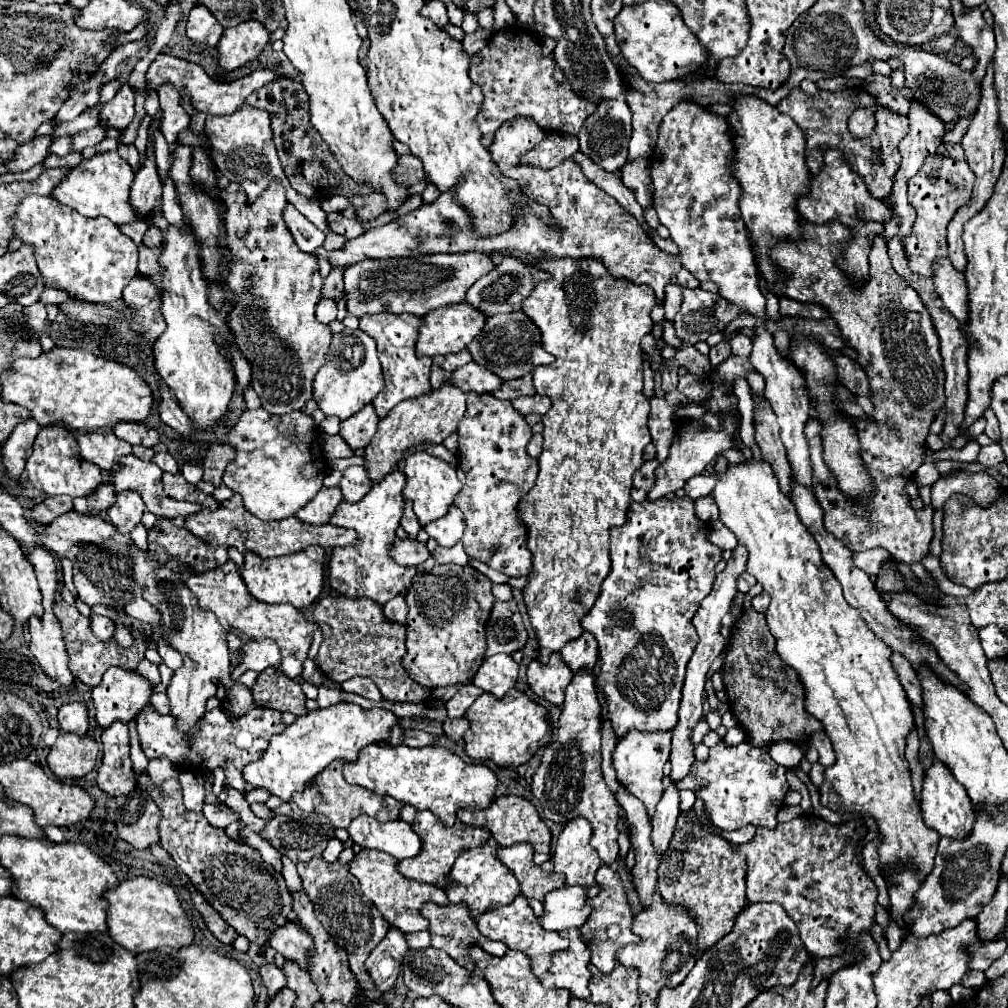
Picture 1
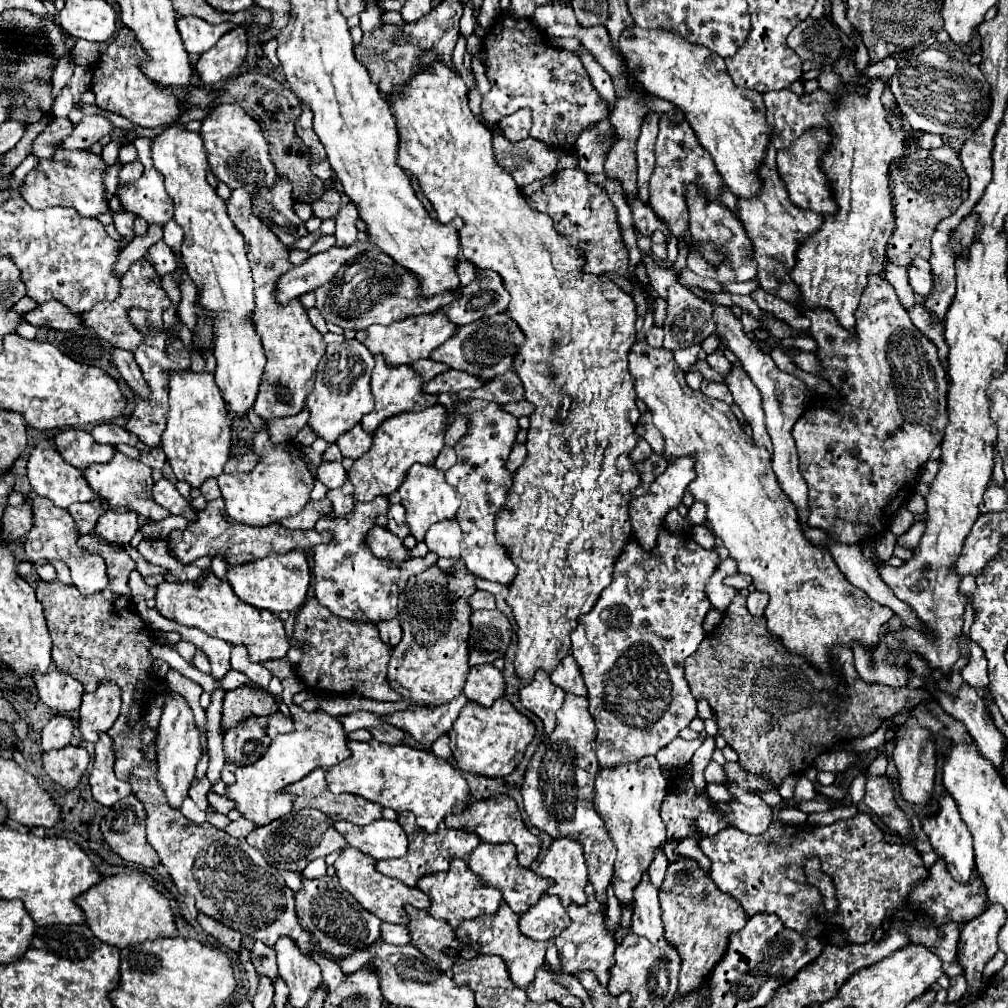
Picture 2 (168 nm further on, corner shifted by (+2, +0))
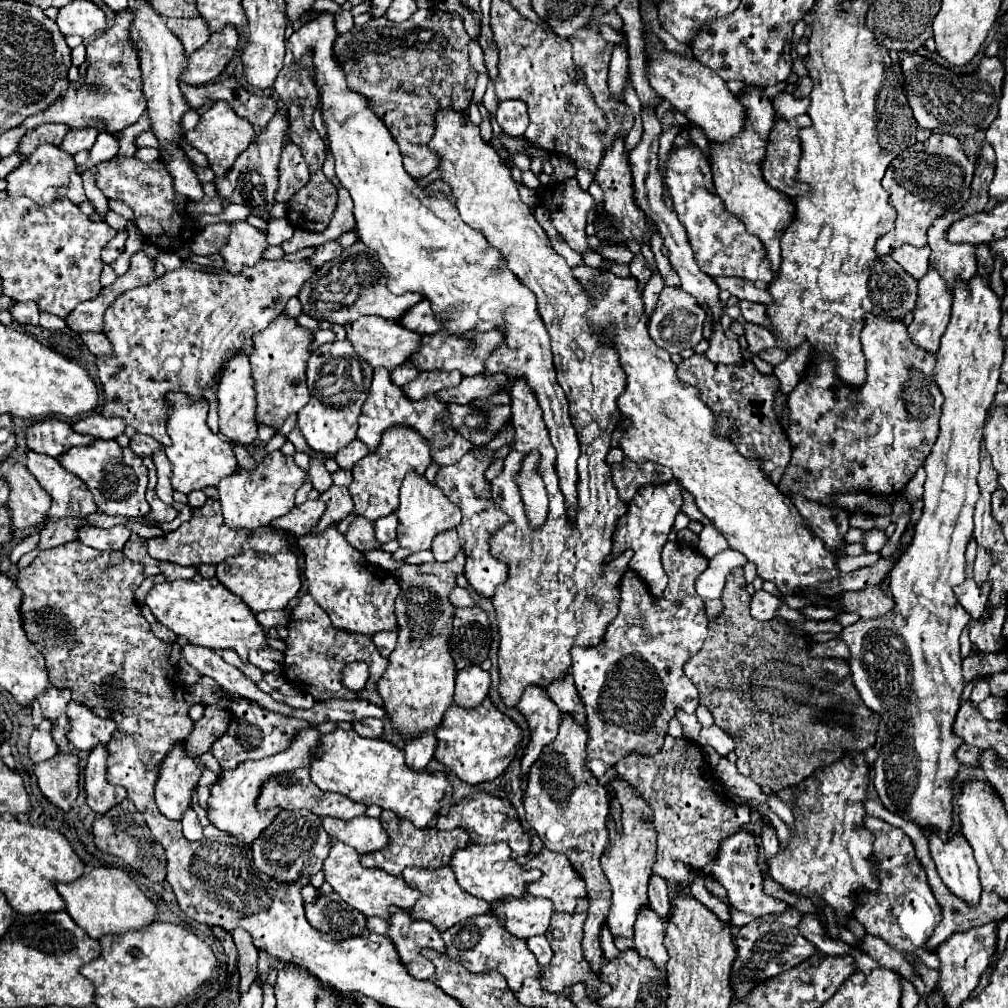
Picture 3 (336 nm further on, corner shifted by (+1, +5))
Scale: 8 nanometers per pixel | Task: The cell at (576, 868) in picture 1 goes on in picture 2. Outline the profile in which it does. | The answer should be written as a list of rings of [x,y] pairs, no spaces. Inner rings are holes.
[[[572,838],[554,840],[548,848],[548,854],[540,860],[534,872],[538,876],[554,880],[554,884],[546,892],[558,896],[562,906],[568,908],[570,904],[586,902],[584,886],[588,884],[588,872],[582,848],[576,840]]]

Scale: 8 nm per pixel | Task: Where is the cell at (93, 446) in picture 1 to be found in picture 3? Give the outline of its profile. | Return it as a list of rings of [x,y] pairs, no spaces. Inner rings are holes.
[[[45,419],[27,429],[29,449],[51,457],[61,457],[71,447],[87,447],[93,441],[95,437],[75,433],[71,423],[59,419]]]

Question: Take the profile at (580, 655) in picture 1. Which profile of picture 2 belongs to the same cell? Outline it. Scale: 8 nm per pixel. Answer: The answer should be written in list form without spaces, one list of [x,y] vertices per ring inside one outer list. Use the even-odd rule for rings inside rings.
[[[566,656],[556,666],[556,670],[550,674],[550,680],[552,680],[552,684],[560,686],[564,692],[572,692],[576,696],[586,696],[586,686],[580,676],[580,668],[572,656]]]

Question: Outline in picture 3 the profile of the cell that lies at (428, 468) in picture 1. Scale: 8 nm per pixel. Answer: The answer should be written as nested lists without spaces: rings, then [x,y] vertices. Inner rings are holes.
[[[417,471],[409,473],[401,487],[401,505],[397,509],[399,527],[397,527],[397,539],[401,547],[411,549],[413,553],[421,549],[429,549],[431,541],[437,533],[455,529],[461,521],[461,509],[449,501],[449,497],[441,491],[437,483],[431,483],[425,475],[419,475]]]

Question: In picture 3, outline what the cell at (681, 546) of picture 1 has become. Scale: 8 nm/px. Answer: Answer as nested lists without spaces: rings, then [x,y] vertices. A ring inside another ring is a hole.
[[[667,541],[663,547],[661,561],[669,577],[669,583],[659,599],[649,593],[649,587],[643,579],[639,579],[637,573],[633,573],[633,569],[627,569],[619,583],[619,615],[609,623],[603,641],[593,647],[575,645],[571,649],[571,675],[575,679],[581,701],[587,709],[587,765],[601,783],[615,773],[615,765],[623,757],[631,753],[655,755],[663,747],[669,721],[675,717],[675,713],[681,709],[693,715],[699,705],[697,687],[683,673],[683,665],[701,649],[707,637],[709,621],[705,617],[705,603],[695,591],[695,581],[707,569],[709,559],[701,555],[695,547],[681,545],[677,541]]]

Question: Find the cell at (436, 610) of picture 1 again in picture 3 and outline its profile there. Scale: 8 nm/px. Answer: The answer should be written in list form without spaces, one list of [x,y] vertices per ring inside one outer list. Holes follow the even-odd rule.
[[[459,553],[449,563],[423,563],[423,565],[403,565],[395,577],[401,583],[401,591],[395,599],[395,615],[399,623],[399,641],[395,651],[389,655],[389,667],[383,677],[377,681],[377,691],[383,697],[383,707],[391,717],[395,729],[403,737],[415,737],[423,729],[433,729],[441,723],[445,709],[453,703],[453,689],[455,689],[455,675],[457,665],[451,655],[451,631],[453,631],[453,615],[455,607],[449,601],[451,591],[457,587],[457,575],[463,573],[465,555]]]

